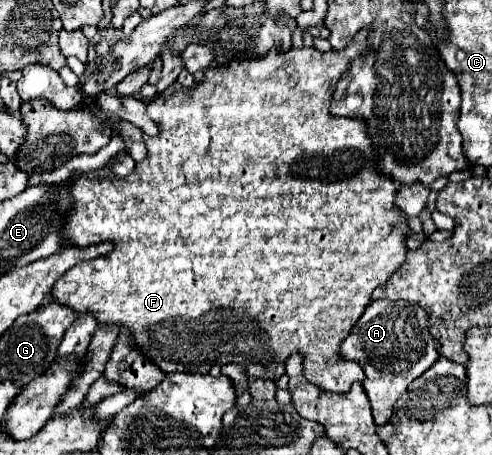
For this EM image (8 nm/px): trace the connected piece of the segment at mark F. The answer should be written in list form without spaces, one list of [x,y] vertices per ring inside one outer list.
[[[364,28],[364,32],[358,32],[352,42],[344,48],[344,50],[328,50],[324,54],[320,54],[316,48],[300,48],[300,50],[288,50],[286,54],[280,54],[276,50],[270,50],[264,58],[258,58],[258,60],[246,60],[246,62],[234,62],[234,64],[228,64],[226,68],[210,68],[206,70],[204,74],[204,80],[202,82],[196,82],[192,88],[184,88],[180,86],[178,82],[170,84],[164,92],[158,94],[158,98],[154,98],[150,104],[148,104],[148,116],[160,124],[162,132],[154,138],[146,138],[146,148],[148,148],[148,158],[138,162],[136,164],[136,170],[126,176],[126,178],[114,178],[114,176],[106,176],[106,178],[86,178],[86,176],[74,176],[72,178],[72,196],[74,196],[74,210],[68,218],[68,222],[64,224],[64,238],[68,238],[68,244],[76,244],[76,246],[88,246],[88,244],[98,244],[98,242],[106,242],[106,240],[112,240],[116,246],[110,254],[106,256],[100,256],[100,258],[94,258],[90,262],[84,262],[84,264],[76,264],[74,270],[68,270],[64,274],[62,280],[56,282],[54,290],[52,290],[52,298],[62,302],[62,304],[70,304],[70,308],[78,314],[90,310],[92,314],[96,314],[96,318],[100,320],[100,324],[120,324],[120,326],[128,326],[132,328],[134,332],[134,340],[136,340],[136,346],[148,354],[166,374],[170,372],[202,372],[202,374],[208,374],[208,370],[214,366],[214,364],[230,364],[230,362],[238,362],[242,366],[246,366],[246,372],[248,376],[254,376],[254,378],[268,378],[268,380],[278,380],[282,374],[284,374],[284,364],[288,360],[290,354],[294,352],[302,352],[304,358],[306,358],[306,366],[304,366],[304,376],[316,384],[318,388],[322,390],[330,390],[330,392],[348,392],[348,388],[354,384],[354,382],[362,382],[364,380],[364,372],[360,368],[360,364],[356,362],[350,362],[350,360],[340,360],[340,340],[344,340],[344,336],[348,336],[348,332],[352,332],[352,324],[356,324],[356,320],[360,318],[360,312],[364,312],[364,308],[372,302],[372,292],[378,288],[378,286],[384,286],[388,282],[388,278],[392,276],[392,272],[396,272],[396,268],[400,268],[400,264],[406,260],[406,240],[408,236],[412,234],[408,222],[406,222],[406,212],[402,212],[396,204],[394,204],[394,198],[396,198],[396,192],[398,192],[398,184],[386,176],[384,172],[380,172],[380,168],[376,166],[376,148],[372,148],[372,140],[368,136],[368,122],[366,120],[358,120],[358,116],[332,116],[330,114],[330,102],[332,102],[332,92],[334,92],[334,84],[340,80],[340,76],[344,76],[344,72],[348,72],[348,64],[352,64],[352,60],[356,56],[360,56],[364,50],[366,50],[366,36],[370,34],[370,28]]]

